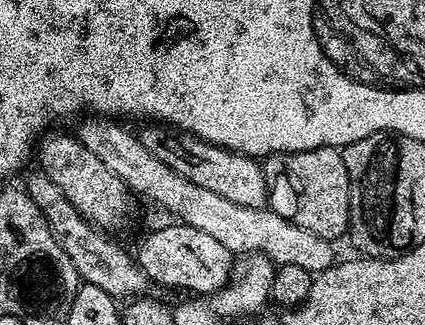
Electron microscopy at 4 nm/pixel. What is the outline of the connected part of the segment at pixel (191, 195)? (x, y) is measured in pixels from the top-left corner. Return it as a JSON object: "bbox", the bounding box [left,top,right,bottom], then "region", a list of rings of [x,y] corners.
{"bbox":[77,118,336,274],"region":[[[87,118],[77,131],[77,139],[117,178],[127,183],[132,193],[148,196],[155,203],[160,204],[167,212],[172,212],[176,221],[193,226],[197,230],[205,230],[212,238],[217,238],[221,246],[225,246],[232,254],[259,253],[267,256],[274,265],[288,264],[301,266],[301,270],[312,274],[326,272],[335,267],[336,245],[332,241],[321,238],[291,220],[278,216],[270,207],[250,208],[237,206],[237,202],[229,202],[229,198],[221,198],[221,194],[213,194],[213,190],[205,190],[205,186],[193,186],[189,178],[181,178],[177,170],[165,166],[161,158],[153,158],[145,146],[141,146],[138,135],[127,128],[121,128],[107,118]]]}

